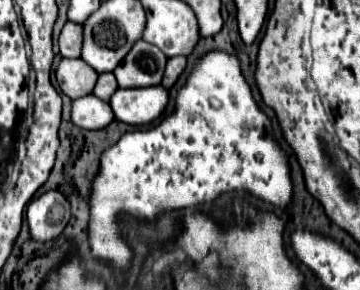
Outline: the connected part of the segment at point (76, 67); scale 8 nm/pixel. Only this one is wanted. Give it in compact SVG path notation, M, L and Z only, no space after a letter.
M62 59L56 69L56 81L62 93L70 99L78 99L90 95L96 85L98 73L88 67L82 59Z

